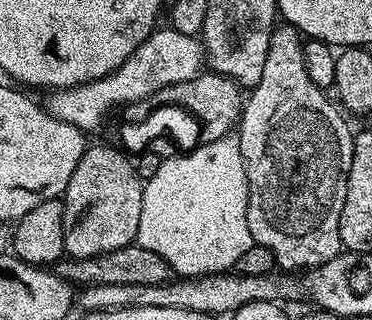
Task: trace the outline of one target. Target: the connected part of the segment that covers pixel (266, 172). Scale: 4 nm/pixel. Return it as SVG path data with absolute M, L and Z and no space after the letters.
M288 25L274 26L271 41L267 45L267 62L263 64L263 77L259 77L259 81L251 88L244 100L241 109L241 121L236 128L235 138L241 150L247 181L249 182L247 225L251 229L251 237L256 246L271 249L271 253L277 259L277 267L285 273L304 273L315 267L324 267L326 263L333 260L336 255L342 254L343 251L339 237L339 217L343 213L343 201L347 201L347 177L351 173L355 135L352 130L349 132L349 127L345 124L346 116L343 114L342 108L330 96L329 100L325 95L328 94L322 87L315 85L315 81L311 81L311 77L307 73L305 43L301 32L296 27Z

